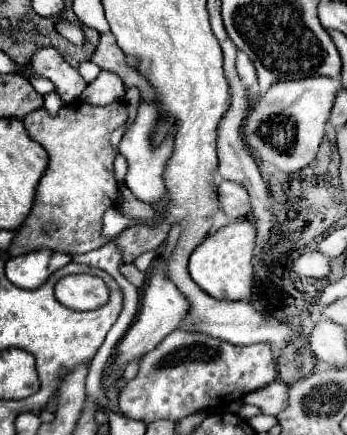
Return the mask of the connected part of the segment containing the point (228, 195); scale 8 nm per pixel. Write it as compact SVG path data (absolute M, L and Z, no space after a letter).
M221 182L219 184L219 202L221 202L221 210L231 218L241 218L251 212L249 192L239 182Z

